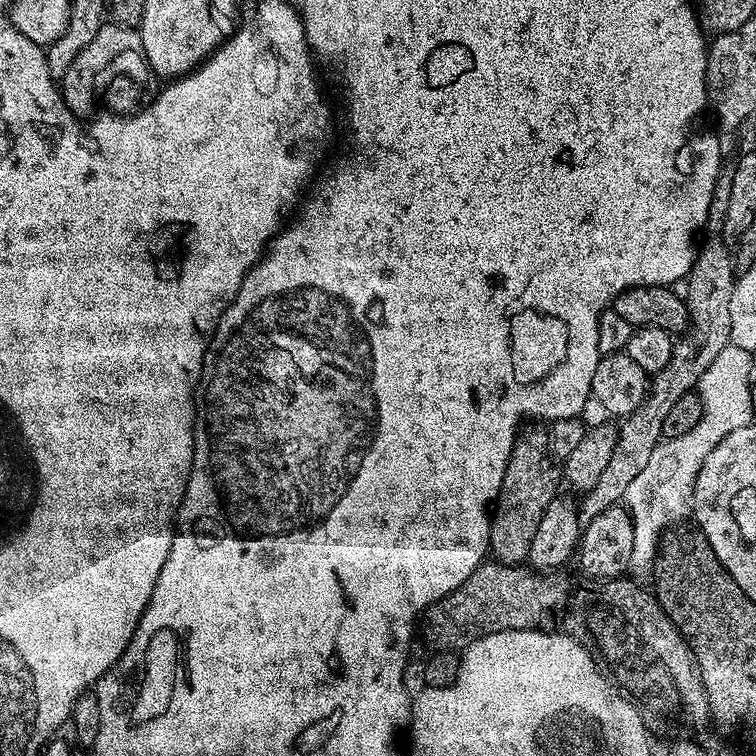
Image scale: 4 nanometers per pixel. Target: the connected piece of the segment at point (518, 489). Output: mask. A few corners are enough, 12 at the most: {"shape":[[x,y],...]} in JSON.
{"shape":[[521,431],[490,512],[493,561],[527,561],[562,472]]}

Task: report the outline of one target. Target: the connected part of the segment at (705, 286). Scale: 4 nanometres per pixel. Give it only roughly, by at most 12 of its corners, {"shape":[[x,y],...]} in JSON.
{"shape":[[721,174],[688,271],[690,327],[619,425],[581,525],[623,501],[660,445],[666,414],[726,350],[738,268]]}

